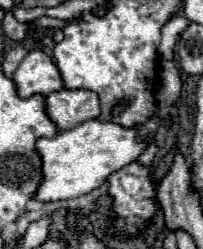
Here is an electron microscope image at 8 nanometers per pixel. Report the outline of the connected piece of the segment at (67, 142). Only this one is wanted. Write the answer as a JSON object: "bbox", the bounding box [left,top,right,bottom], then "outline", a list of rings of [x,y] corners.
{"bbox":[33,117,159,203],"outline":[[[153,117],[139,129],[125,129],[115,123],[101,123],[97,119],[91,119],[91,121],[77,125],[75,129],[61,131],[53,139],[37,139],[37,151],[39,151],[39,157],[43,163],[41,165],[43,179],[41,179],[41,185],[37,187],[37,193],[33,195],[33,199],[49,203],[49,201],[73,199],[73,197],[79,197],[79,195],[85,195],[85,193],[97,189],[99,185],[103,185],[107,181],[107,177],[111,173],[129,165],[143,153],[145,143],[137,141],[137,135],[153,137],[157,125],[159,125],[157,117]]]}

